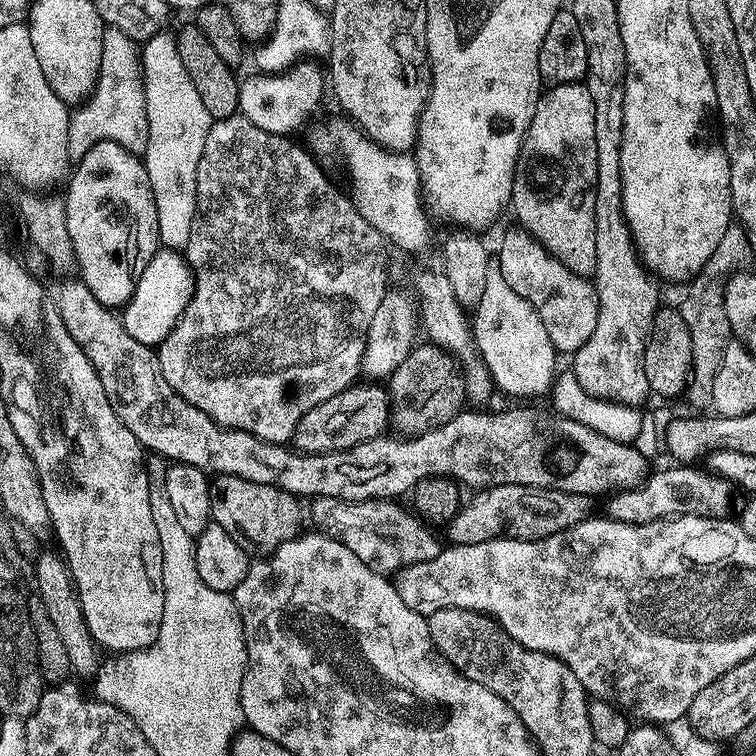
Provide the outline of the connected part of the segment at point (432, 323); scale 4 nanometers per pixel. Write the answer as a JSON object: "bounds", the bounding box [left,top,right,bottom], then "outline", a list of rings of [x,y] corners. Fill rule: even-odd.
{"bounds":[410,271,494,400],"outline":[[[443,271],[420,272],[410,281],[417,300],[420,301],[420,320],[422,332],[431,343],[439,345],[451,352],[464,365],[464,381],[468,387],[468,399],[484,400],[491,392],[494,392],[492,375],[484,364],[484,359],[476,351],[476,345],[472,339],[472,325],[469,313],[458,302],[454,289],[450,287],[450,278],[446,278]]]}

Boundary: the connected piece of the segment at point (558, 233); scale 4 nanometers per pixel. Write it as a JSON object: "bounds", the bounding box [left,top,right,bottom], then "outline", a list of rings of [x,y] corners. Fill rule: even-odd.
{"bounds":[511,83,598,278],"outline":[[[587,83],[553,84],[541,95],[538,110],[534,110],[534,118],[530,122],[530,130],[526,130],[526,138],[520,147],[520,157],[516,163],[516,177],[512,187],[511,211],[516,211],[519,227],[524,228],[530,235],[538,238],[551,253],[554,253],[570,270],[579,276],[589,278],[596,275],[598,262],[598,242],[594,236],[594,206],[596,205],[596,183],[598,182],[598,142],[594,142],[594,98],[590,98]]]}

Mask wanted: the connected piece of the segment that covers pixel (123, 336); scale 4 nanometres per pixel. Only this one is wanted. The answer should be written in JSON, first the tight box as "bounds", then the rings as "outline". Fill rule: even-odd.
{"bounds":[54,280,650,501],"outline":[[[76,280],[66,285],[54,299],[54,306],[60,312],[62,326],[66,326],[70,338],[74,338],[82,354],[90,358],[102,382],[102,390],[106,390],[106,398],[110,398],[110,406],[114,406],[114,414],[118,414],[126,430],[130,430],[130,434],[134,434],[149,453],[157,452],[165,456],[165,461],[189,464],[212,476],[237,476],[246,478],[246,482],[262,482],[262,486],[278,486],[278,490],[286,490],[297,498],[321,496],[339,500],[391,501],[400,498],[396,496],[407,497],[418,482],[431,476],[453,478],[461,485],[469,484],[472,490],[517,484],[557,488],[570,494],[599,498],[600,495],[603,497],[640,487],[650,472],[636,446],[614,442],[614,438],[606,438],[606,434],[590,430],[590,426],[582,426],[582,422],[574,422],[559,414],[547,416],[536,408],[508,408],[505,412],[492,413],[465,410],[450,422],[420,436],[391,440],[391,435],[385,434],[345,452],[301,452],[288,444],[263,440],[246,430],[223,428],[217,420],[198,410],[198,406],[186,402],[186,398],[179,396],[170,382],[166,382],[157,349],[138,342],[138,338],[130,338],[124,329],[123,319],[113,309],[98,302],[83,281]]]}

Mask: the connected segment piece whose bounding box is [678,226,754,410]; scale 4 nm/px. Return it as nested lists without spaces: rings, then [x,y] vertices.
[[[733,226],[722,234],[722,242],[714,254],[710,254],[710,262],[700,271],[699,276],[692,277],[687,285],[688,293],[678,301],[682,319],[686,322],[686,330],[690,330],[690,346],[692,347],[692,375],[688,378],[686,397],[689,409],[704,410],[714,398],[714,378],[718,374],[718,366],[722,366],[722,354],[726,354],[726,346],[734,339],[730,326],[730,318],[726,318],[724,305],[724,285],[733,272],[749,267],[748,259],[754,256],[754,249],[748,244],[748,236],[744,229]]]

